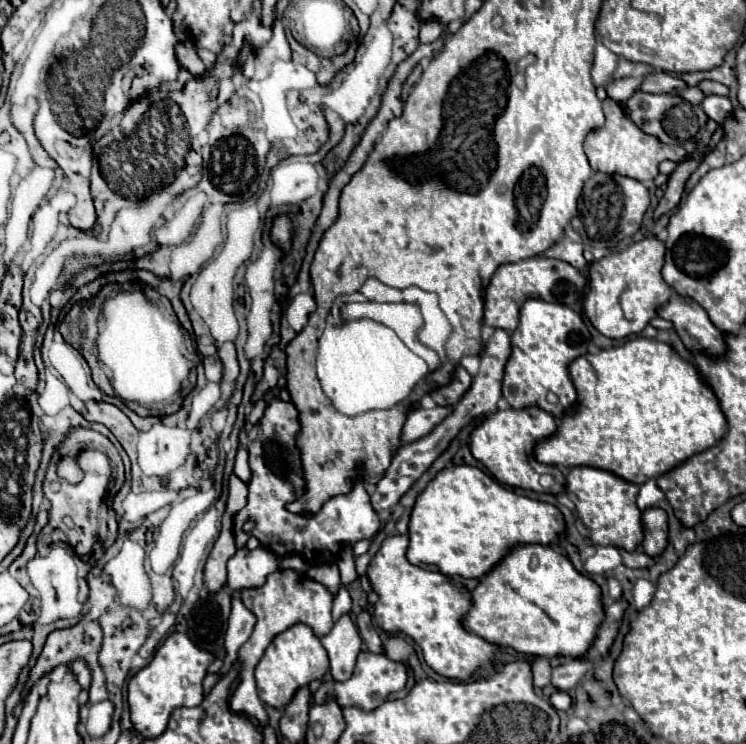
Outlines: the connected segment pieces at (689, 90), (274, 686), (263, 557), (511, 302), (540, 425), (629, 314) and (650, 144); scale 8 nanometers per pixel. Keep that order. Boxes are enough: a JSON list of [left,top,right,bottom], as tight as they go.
[[680,87,706,105],[256,623,328,709],[228,547,278,591],[484,257,586,331],[470,407,566,493],[584,237,672,339],[584,99,686,181]]

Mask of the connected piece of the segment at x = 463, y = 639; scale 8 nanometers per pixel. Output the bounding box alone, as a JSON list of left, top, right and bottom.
[368,535,498,681]

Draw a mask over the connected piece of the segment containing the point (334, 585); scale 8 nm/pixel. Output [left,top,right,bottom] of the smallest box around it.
[306,563,340,595]

